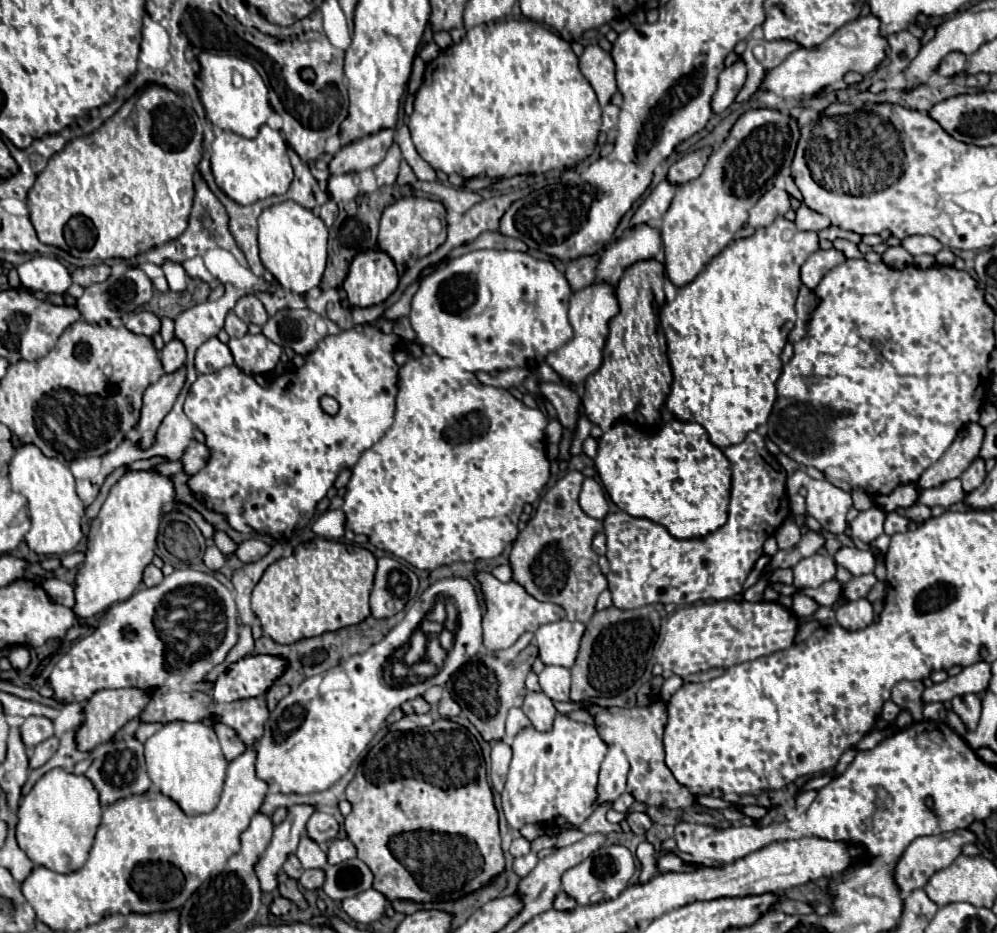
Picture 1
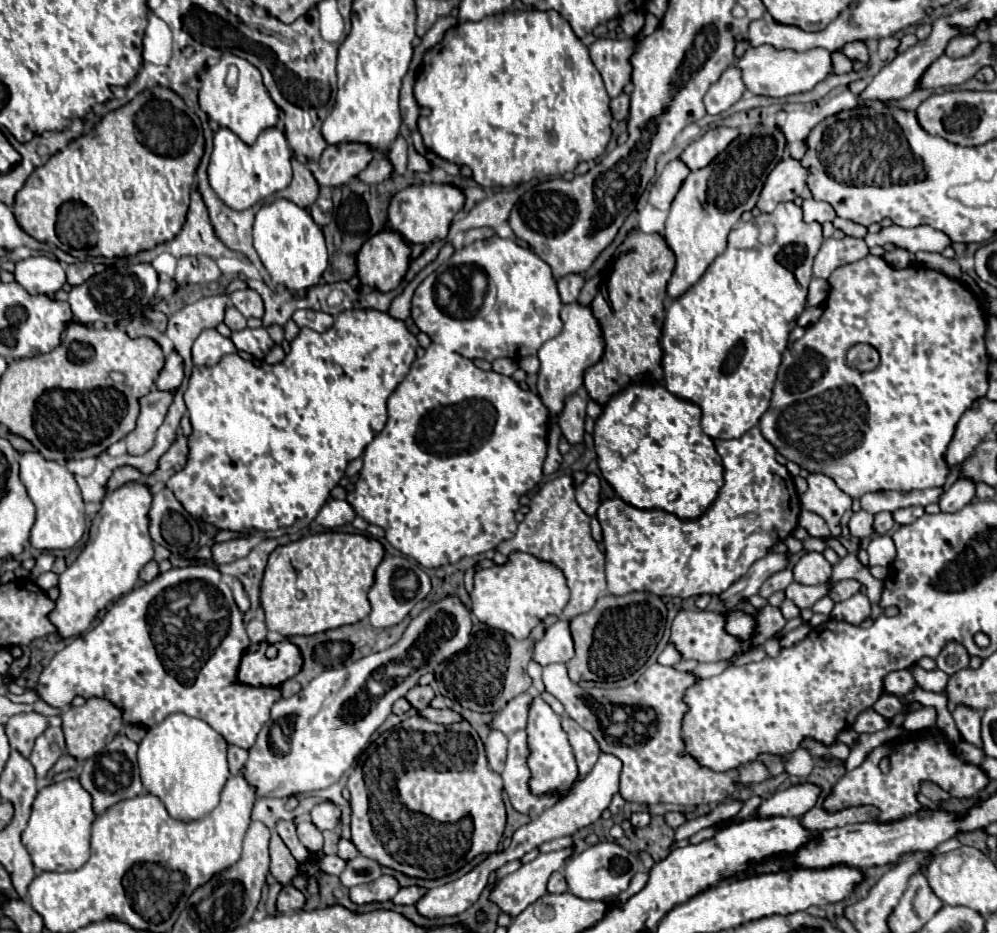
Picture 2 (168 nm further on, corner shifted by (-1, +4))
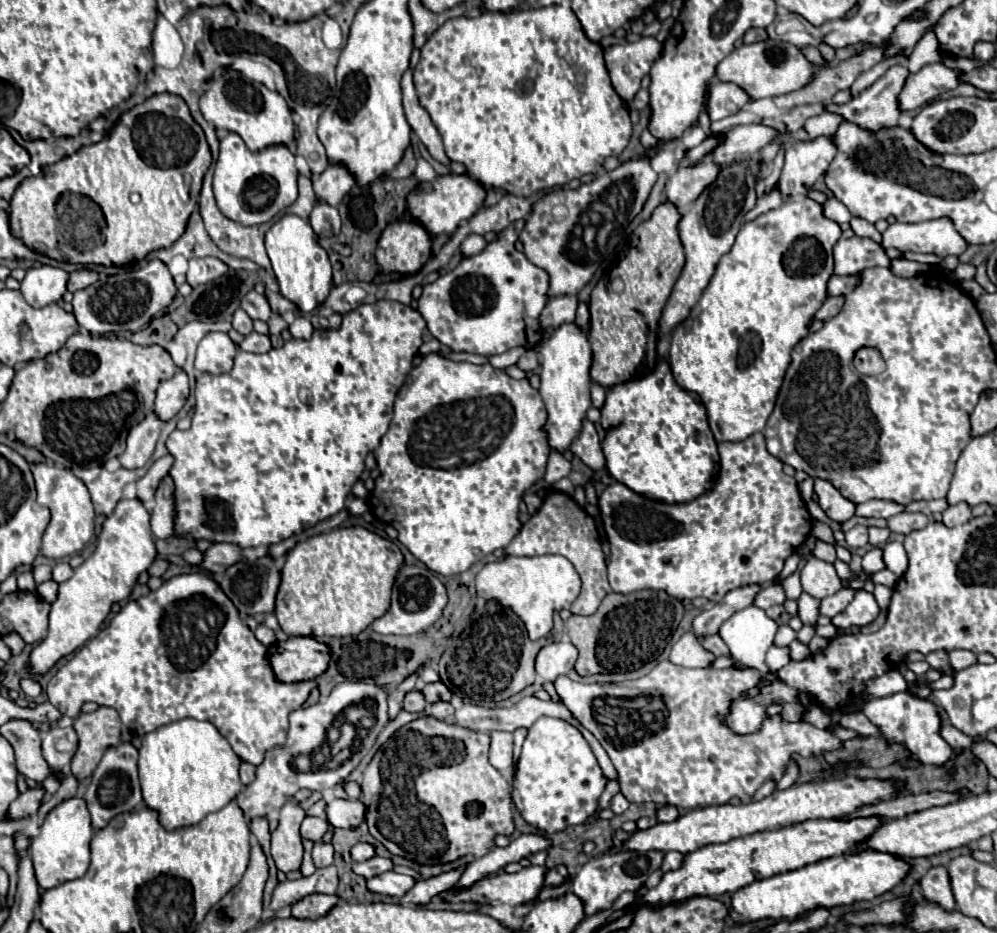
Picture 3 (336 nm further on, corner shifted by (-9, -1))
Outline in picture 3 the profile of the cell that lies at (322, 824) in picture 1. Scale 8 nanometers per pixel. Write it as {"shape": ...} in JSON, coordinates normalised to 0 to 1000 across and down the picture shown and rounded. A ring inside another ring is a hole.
{"shape":[[[337,855],[327,864],[329,881],[337,887],[357,887],[365,881],[367,864],[361,857]]]}

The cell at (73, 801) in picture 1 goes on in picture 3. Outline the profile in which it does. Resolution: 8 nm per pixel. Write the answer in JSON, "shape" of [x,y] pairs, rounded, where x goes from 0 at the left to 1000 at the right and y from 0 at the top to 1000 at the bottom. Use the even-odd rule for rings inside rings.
{"shape":[[[72,855],[56,864],[44,879],[40,894],[32,898],[30,920],[36,937],[36,945],[42,954],[50,954],[68,943],[82,941],[90,926],[90,900],[92,900],[92,883],[86,860],[82,855]]]}

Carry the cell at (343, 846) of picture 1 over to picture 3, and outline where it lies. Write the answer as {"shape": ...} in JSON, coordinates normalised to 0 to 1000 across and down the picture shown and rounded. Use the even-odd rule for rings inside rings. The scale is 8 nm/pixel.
{"shape":[[[361,902],[361,905],[357,905],[357,907],[353,909],[353,920],[355,920],[357,924],[365,924],[365,922],[371,922],[371,920],[375,920],[375,917],[377,917],[377,911],[375,911],[373,905]]]}

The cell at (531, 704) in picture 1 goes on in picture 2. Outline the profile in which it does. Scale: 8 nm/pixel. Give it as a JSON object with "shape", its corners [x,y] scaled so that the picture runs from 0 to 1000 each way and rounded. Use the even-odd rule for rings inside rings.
{"shape":[[[540,745],[536,747],[532,756],[532,766],[530,766],[530,798],[532,798],[532,811],[530,820],[534,826],[534,837],[532,846],[534,850],[552,850],[552,848],[568,848],[576,839],[580,826],[578,826],[578,816],[574,801],[570,796],[568,786],[562,779],[562,768],[554,762],[554,758]]]}

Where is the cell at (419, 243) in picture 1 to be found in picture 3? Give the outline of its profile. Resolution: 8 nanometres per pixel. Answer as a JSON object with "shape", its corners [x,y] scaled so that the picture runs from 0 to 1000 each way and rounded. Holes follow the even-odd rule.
{"shape":[[[445,186],[433,195],[419,197],[409,210],[409,225],[433,253],[443,249],[455,249],[461,236],[469,236],[485,219],[487,204],[481,195],[473,193],[469,186]]]}

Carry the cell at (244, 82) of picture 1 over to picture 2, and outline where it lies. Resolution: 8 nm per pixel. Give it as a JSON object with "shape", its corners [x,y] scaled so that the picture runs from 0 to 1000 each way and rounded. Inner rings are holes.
{"shape":[[[225,57],[221,65],[209,72],[199,85],[201,88],[199,109],[203,119],[207,119],[209,125],[219,134],[235,140],[245,153],[253,155],[261,145],[261,140],[277,134],[281,119],[277,110],[271,106],[263,89],[261,76],[255,70],[251,70],[247,63],[237,61],[233,57]]]}

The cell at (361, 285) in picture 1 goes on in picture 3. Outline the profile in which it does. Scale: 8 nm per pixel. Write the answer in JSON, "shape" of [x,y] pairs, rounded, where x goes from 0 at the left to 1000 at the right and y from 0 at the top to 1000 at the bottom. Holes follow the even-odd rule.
{"shape":[[[397,236],[397,238],[393,238],[393,240],[387,242],[387,247],[383,249],[383,255],[381,255],[379,264],[385,270],[377,270],[377,279],[379,279],[379,283],[383,285],[385,292],[415,294],[415,292],[419,292],[423,287],[423,283],[433,272],[433,253],[417,236]]]}

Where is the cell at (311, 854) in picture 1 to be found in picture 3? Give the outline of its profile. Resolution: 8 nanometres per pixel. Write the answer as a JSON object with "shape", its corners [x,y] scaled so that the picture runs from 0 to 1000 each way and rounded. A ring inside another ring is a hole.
{"shape":[[[307,875],[305,881],[303,881],[303,885],[301,885],[303,898],[309,898],[313,902],[321,900],[327,894],[327,890],[329,890],[327,877],[315,877],[315,875]]]}

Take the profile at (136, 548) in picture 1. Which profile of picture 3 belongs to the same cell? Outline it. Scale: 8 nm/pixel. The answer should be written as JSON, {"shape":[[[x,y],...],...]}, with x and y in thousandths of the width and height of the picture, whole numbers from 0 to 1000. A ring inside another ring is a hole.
{"shape":[[[120,536],[114,549],[104,557],[102,570],[98,574],[96,592],[78,607],[74,617],[60,626],[58,639],[50,652],[50,669],[46,684],[34,692],[28,705],[28,716],[32,722],[46,722],[60,705],[72,701],[76,695],[84,692],[102,671],[110,656],[112,645],[120,645],[130,639],[140,613],[156,598],[156,585],[150,570],[150,551],[140,536]]]}

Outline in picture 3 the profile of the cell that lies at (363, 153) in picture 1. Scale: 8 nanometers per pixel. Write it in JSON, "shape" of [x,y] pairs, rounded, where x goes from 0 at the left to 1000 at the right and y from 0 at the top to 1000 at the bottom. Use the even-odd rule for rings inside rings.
{"shape":[[[329,178],[319,191],[313,193],[315,208],[321,217],[327,217],[331,221],[339,221],[343,212],[351,206],[355,199],[353,186],[345,178]]]}

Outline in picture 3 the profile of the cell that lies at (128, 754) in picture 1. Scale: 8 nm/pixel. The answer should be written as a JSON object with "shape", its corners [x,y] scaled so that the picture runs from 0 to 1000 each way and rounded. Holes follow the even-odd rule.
{"shape":[[[122,795],[118,800],[112,800],[102,810],[98,823],[92,830],[92,838],[84,851],[94,890],[104,887],[114,875],[118,875],[122,870],[130,870],[138,862],[142,862],[142,849],[140,849],[136,817],[138,817],[138,804],[130,795]]]}

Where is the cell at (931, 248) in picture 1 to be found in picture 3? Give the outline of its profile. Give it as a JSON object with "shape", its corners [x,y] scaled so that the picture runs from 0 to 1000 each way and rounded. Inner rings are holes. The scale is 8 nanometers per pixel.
{"shape":[[[949,234],[921,238],[921,240],[905,240],[895,238],[885,251],[887,266],[901,266],[903,270],[925,270],[939,272],[949,277],[953,272],[963,274],[971,262],[963,253],[963,249]]]}

